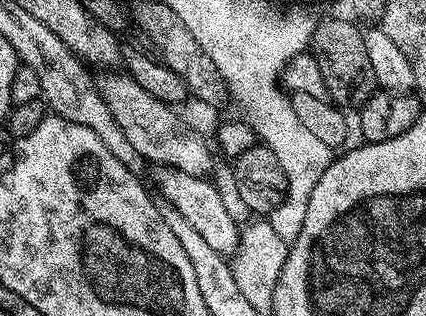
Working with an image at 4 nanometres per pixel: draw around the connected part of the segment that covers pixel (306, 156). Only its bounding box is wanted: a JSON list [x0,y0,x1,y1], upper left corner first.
[255,102,335,243]

